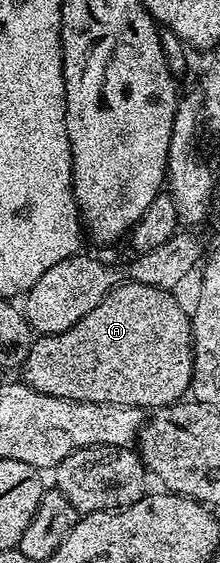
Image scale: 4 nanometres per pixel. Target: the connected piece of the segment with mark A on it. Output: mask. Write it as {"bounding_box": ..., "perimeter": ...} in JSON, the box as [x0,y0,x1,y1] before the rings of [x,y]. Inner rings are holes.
{"bounding_box":[21,282,193,410],"perimeter":[[[126,282],[115,286],[101,302],[85,314],[76,325],[69,327],[64,333],[53,333],[51,335],[40,335],[32,343],[27,361],[21,369],[22,379],[33,390],[41,394],[49,394],[66,400],[84,400],[94,404],[120,404],[121,406],[133,406],[144,410],[164,408],[167,404],[178,404],[188,395],[191,386],[191,375],[193,374],[193,346],[191,345],[191,316],[179,305],[179,300],[170,291],[159,289],[157,286],[149,286]]]}

